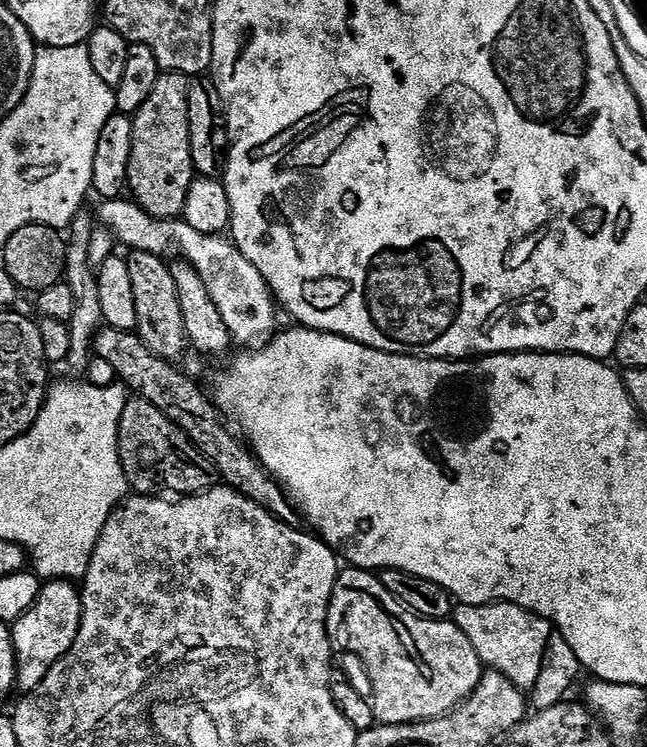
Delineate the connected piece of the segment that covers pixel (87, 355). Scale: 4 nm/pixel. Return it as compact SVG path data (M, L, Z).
M82 210L75 218L73 218L72 223L70 225L70 231L66 236L66 243L68 245L68 253L66 254L66 262L64 263L64 280L70 286L70 290L72 291L72 297L74 298L74 310L72 311L72 316L68 321L66 321L68 326L68 333L70 334L70 354L68 355L66 364L67 367L72 367L74 371L78 372L76 374L84 374L88 369L88 362L94 356L92 350L92 343L96 340L96 334L100 331L102 325L104 324L104 315L102 314L102 302L98 298L98 278L96 277L97 269L94 267L94 260L92 264L92 220L94 224L94 216L88 213L88 210Z

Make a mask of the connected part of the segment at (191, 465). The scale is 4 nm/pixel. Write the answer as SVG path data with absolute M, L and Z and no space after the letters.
M129 398L126 402L118 422L118 450L128 487L141 496L171 494L183 498L217 487L215 466L193 446L192 439L173 420L145 400Z

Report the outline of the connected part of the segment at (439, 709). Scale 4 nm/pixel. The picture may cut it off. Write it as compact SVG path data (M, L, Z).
M348 566L337 576L334 594L330 598L330 606L328 607L328 637L332 639L333 649L340 651L341 648L342 651L349 652L350 655L360 659L360 664L364 667L369 682L372 683L370 699L377 724L417 724L423 720L437 720L438 717L444 716L447 712L453 712L475 690L480 677L486 671L484 665L480 663L474 646L470 646L470 638L466 638L466 634L462 634L462 630L458 630L458 626L451 619L427 620L418 613L411 612L405 604L398 602L398 598L394 598L394 594L390 594L390 590L386 590L386 586L382 586L379 575L363 568Z

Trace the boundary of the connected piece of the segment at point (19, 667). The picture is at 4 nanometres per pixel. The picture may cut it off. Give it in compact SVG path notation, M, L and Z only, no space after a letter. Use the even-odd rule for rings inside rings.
M50 580L41 587L40 597L34 606L16 623L11 625L12 645L16 651L16 688L21 693L32 692L50 674L50 670L74 646L74 638L78 638L78 630L82 622L81 589L75 583L67 580Z

